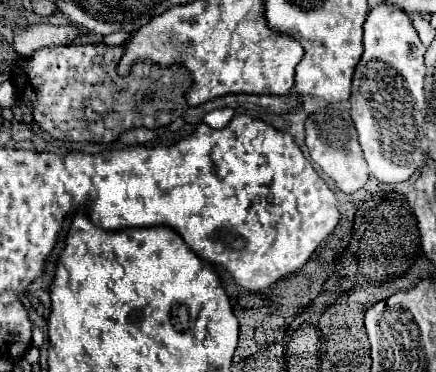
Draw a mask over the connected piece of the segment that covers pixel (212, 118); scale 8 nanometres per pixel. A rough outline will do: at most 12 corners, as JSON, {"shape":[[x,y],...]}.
{"shape":[[214,109],[204,115],[210,127],[226,127],[232,109]]}

